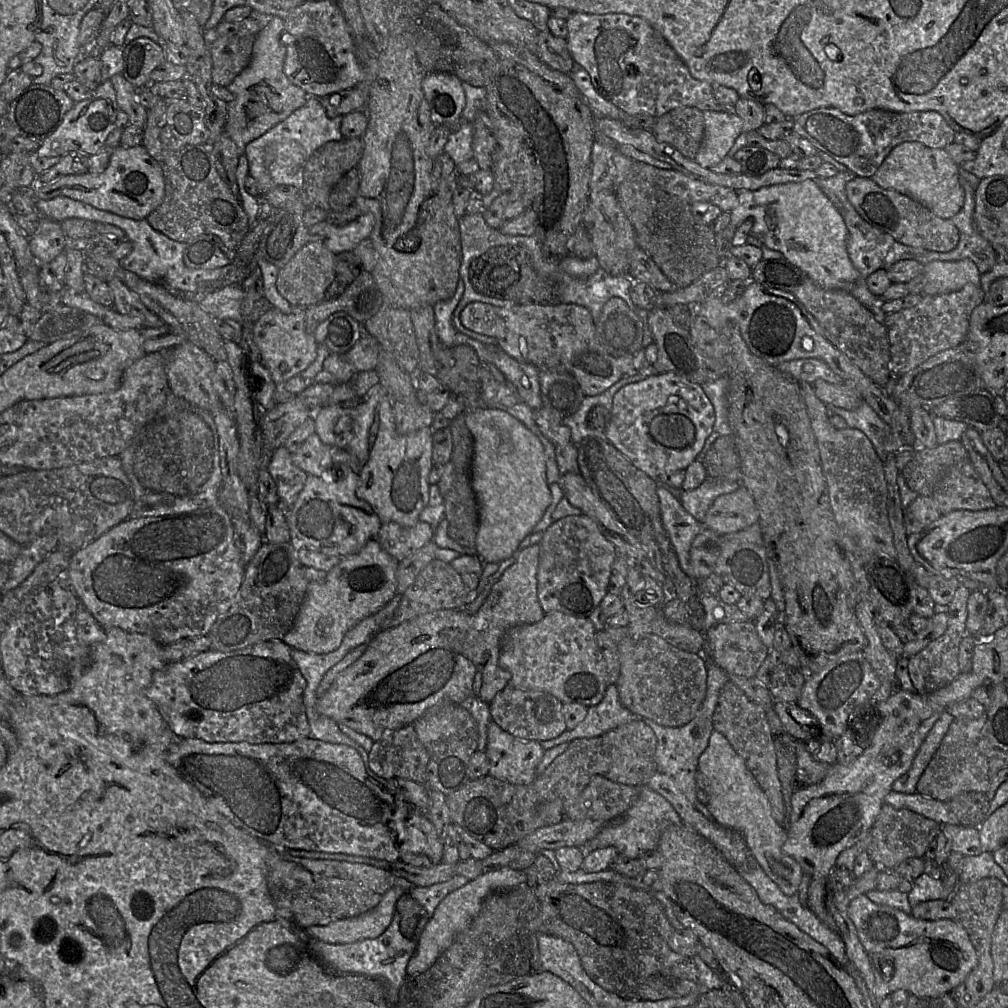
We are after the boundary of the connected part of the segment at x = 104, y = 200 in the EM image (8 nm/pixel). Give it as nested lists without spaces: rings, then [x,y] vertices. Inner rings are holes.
[[[142,145],[130,148],[116,147],[105,170],[99,174],[62,176],[53,182],[35,183],[31,188],[31,197],[50,200],[59,196],[68,197],[96,209],[131,218],[145,219],[164,198],[164,179],[161,168]]]

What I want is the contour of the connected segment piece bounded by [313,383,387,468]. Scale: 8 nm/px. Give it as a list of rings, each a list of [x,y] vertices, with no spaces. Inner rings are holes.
[[[378,383],[368,391],[355,407],[321,406],[313,413],[315,434],[324,444],[345,450],[362,468],[370,453],[368,448],[370,427],[380,401],[386,397],[385,389]]]

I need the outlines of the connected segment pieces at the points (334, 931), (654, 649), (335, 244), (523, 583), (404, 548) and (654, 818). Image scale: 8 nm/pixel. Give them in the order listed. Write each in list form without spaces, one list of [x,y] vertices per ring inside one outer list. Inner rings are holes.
[[[399,886],[389,889],[373,909],[351,918],[305,929],[309,938],[329,944],[346,944],[376,938],[389,926],[397,900],[406,893]]]
[[[627,627],[604,630],[618,648],[620,675],[615,685],[620,702],[632,713],[659,725],[686,725],[694,719],[706,697],[709,658],[681,650],[655,634],[633,639],[628,630]]]
[[[366,213],[345,226],[334,226],[326,221],[320,221],[308,227],[308,233],[320,235],[324,246],[337,255],[353,251],[361,241],[370,236],[373,226],[373,215]]]
[[[538,544],[523,549],[476,613],[470,614],[464,609],[438,610],[377,633],[362,656],[337,675],[328,690],[317,699],[317,711],[378,741],[386,734],[412,724],[438,703],[460,704],[471,696],[490,703],[511,680],[510,672],[499,665],[505,633],[516,625],[535,623],[545,616],[537,595],[539,551]]]
[[[419,520],[412,527],[404,527],[396,522],[383,524],[376,536],[384,551],[399,563],[426,544],[434,542],[435,530]]]
[[[641,785],[640,793],[632,806],[616,821],[607,823],[603,829],[583,845],[586,853],[608,846],[617,848],[621,855],[639,858],[648,851],[657,849],[662,832],[670,825],[683,823],[673,805],[648,785]]]

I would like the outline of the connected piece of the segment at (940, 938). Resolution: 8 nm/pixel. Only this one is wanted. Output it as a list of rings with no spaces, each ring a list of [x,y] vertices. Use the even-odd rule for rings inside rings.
[[[865,894],[850,902],[848,916],[876,968],[874,984],[878,1000],[890,996],[899,989],[917,997],[938,997],[950,993],[976,965],[977,956],[968,933],[955,919],[917,919],[899,909],[876,904]],[[878,963],[884,972],[886,969],[889,971],[889,980],[881,977]]]

